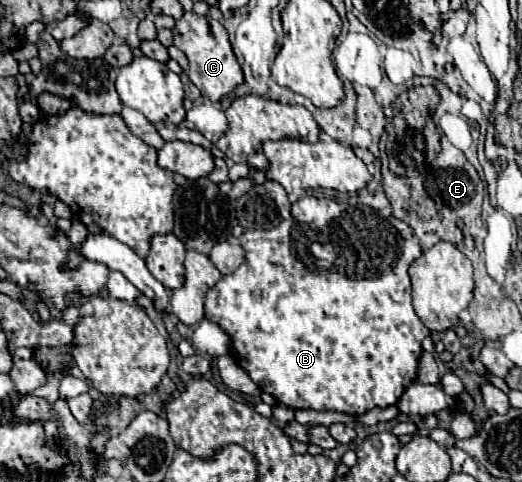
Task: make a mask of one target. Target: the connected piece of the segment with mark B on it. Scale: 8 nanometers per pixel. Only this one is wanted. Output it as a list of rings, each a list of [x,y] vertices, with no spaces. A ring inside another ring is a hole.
[[[305,196],[299,202],[293,204],[291,218],[281,222],[277,228],[271,230],[247,230],[239,238],[243,250],[245,250],[245,262],[229,276],[223,276],[209,292],[205,294],[205,318],[213,320],[233,340],[233,356],[239,362],[239,366],[251,376],[251,380],[267,394],[271,394],[277,402],[299,410],[299,408],[311,408],[311,410],[335,410],[343,414],[363,414],[375,406],[393,406],[405,392],[409,384],[415,382],[417,378],[417,366],[421,358],[421,342],[425,336],[429,336],[429,328],[421,324],[419,316],[413,310],[411,304],[411,282],[407,268],[409,264],[421,256],[421,246],[419,238],[415,236],[413,228],[393,216],[385,218],[377,210],[369,206],[349,206],[349,204],[337,204],[327,198],[315,198],[315,196]]]

